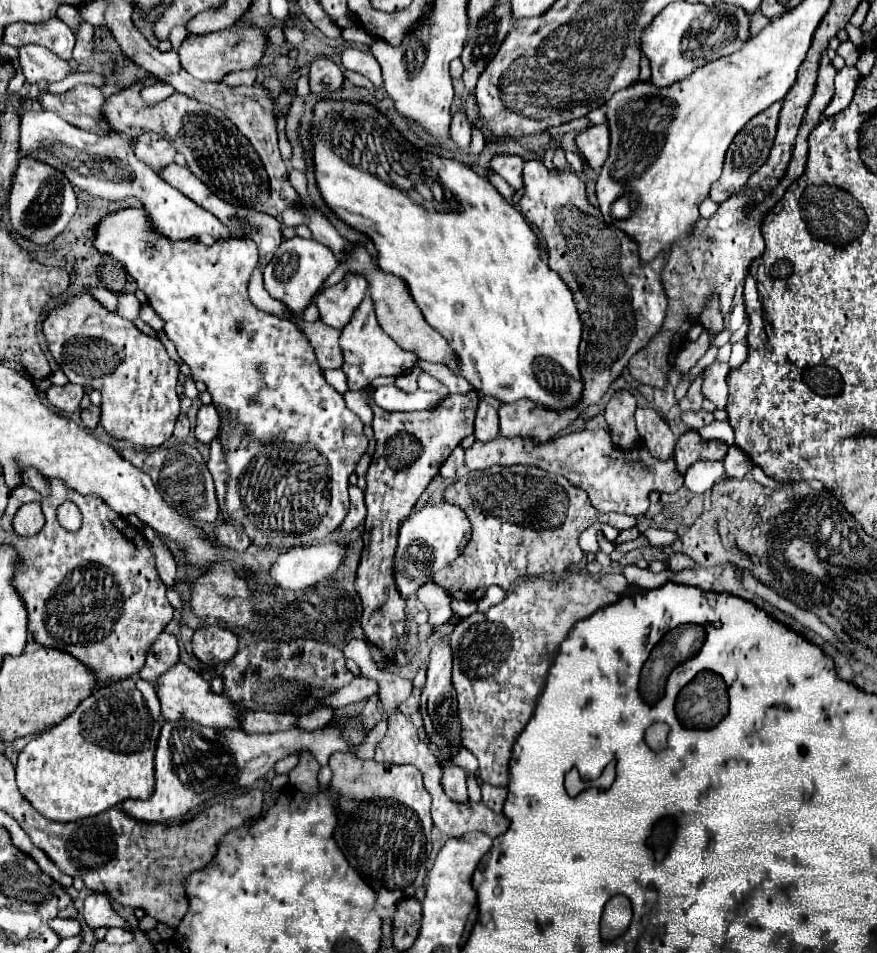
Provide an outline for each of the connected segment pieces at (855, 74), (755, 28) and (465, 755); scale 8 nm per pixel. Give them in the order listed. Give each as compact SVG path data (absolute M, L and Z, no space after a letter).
M843 67L837 77L835 77L835 95L831 99L831 103L827 105L825 113L823 113L823 119L827 117L833 117L841 111L845 111L853 99L853 93L855 93L855 87L859 83L859 71L855 67Z
M757 11L753 17L751 17L750 24L750 35L751 37L755 37L765 25L769 25L771 21L767 19L764 15L761 15L761 11Z
M459 747L459 751L451 757L451 761L453 761L455 765L463 767L465 771L471 771L471 773L477 771L477 759L475 759L467 749L463 749L463 747Z

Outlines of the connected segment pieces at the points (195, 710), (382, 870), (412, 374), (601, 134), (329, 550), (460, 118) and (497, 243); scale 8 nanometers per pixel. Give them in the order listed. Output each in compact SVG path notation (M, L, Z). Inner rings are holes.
M177 663L157 681L157 693L163 709L163 717L167 721L179 721L189 719L205 727L213 727L217 731L221 729L241 729L241 709L225 695L213 693L209 681L205 681L197 671L187 667L185 663Z
M333 753L329 759L333 779L329 791L335 795L337 827L333 837L343 851L349 865L367 881L375 891L377 903L393 907L399 897L415 897L425 887L431 855L431 795L423 785L419 769L411 765L385 765L375 759L357 759L353 753Z
M415 365L411 371L399 375L397 381L395 381L395 385L397 385L401 391L417 391L417 389L419 389L419 387L417 387L417 379L419 379L421 373L423 373L423 371Z
M593 125L577 135L577 147L587 159L589 167L597 173L601 171L607 155L609 155L609 127L607 125Z
M339 545L295 547L277 557L271 565L271 577L281 589L307 589L333 575L345 553L347 551Z
M459 109L455 115L453 115L453 121L451 121L451 139L455 141L455 145L459 149L469 149L471 145L471 127L465 119L465 113L463 109Z
M319 101L317 103L311 141L313 141L313 155L315 155L315 175L317 175L317 183L319 183L325 203L335 211L335 215L339 219L349 223L353 229L365 231L373 239L373 243L379 251L377 263L385 273L393 273L407 281L415 303L419 305L419 309L425 315L425 321L447 339L449 347L453 349L453 353L457 357L459 371L477 391L481 391L489 397L495 397L501 403L515 403L519 399L529 399L529 401L539 403L553 411L565 411L565 409L571 409L573 405L577 405L581 399L581 393L583 393L583 379L581 379L581 371L579 371L579 343L581 343L583 323L581 323L579 311L573 303L571 289L565 285L565 281L559 277L559 273L549 269L549 265L547 265L549 253L545 247L541 247L541 241L535 235L535 231L531 231L525 217L511 203L507 203L499 195L499 191L493 185L489 185L489 181L485 177L477 175L471 167L467 167L459 161L453 161L453 159L435 157L431 153L427 157L427 153L421 153L415 149L411 151L411 145L403 137L385 137L387 127L393 129L393 125L371 105L349 103L349 101ZM367 171L381 173L389 181L389 185L387 185L387 181L379 181L379 177L371 177L371 173L367 173ZM439 183L445 193L445 197L441 201L439 201Z

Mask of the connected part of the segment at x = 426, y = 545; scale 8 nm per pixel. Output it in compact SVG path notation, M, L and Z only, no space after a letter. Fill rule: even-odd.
M429 503L421 511L411 513L399 529L399 545L393 563L393 577L397 591L403 599L411 597L421 585L431 581L433 573L453 563L461 551L465 549L467 541L471 539L471 525L463 509L451 503Z

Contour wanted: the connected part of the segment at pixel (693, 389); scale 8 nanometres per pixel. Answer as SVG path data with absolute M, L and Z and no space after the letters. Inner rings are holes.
M697 377L695 383L689 387L687 395L683 397L683 401L679 403L679 407L681 407L683 411L689 411L689 409L691 409L691 411L697 411L697 409L701 409L701 401L703 401L701 381L703 381L703 377Z

